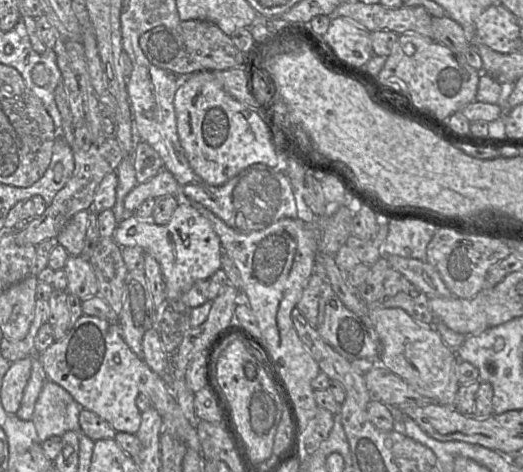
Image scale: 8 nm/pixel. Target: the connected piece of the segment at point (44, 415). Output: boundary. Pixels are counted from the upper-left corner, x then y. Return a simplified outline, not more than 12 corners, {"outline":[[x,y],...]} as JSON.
{"outline":[[46,379],[31,418],[39,440],[79,432],[81,410]]}

